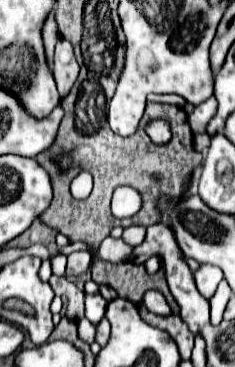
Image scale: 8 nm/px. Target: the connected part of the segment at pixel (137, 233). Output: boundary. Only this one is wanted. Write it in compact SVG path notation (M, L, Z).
M134 225L124 229L122 238L127 244L135 247L144 241L145 235L146 227Z

